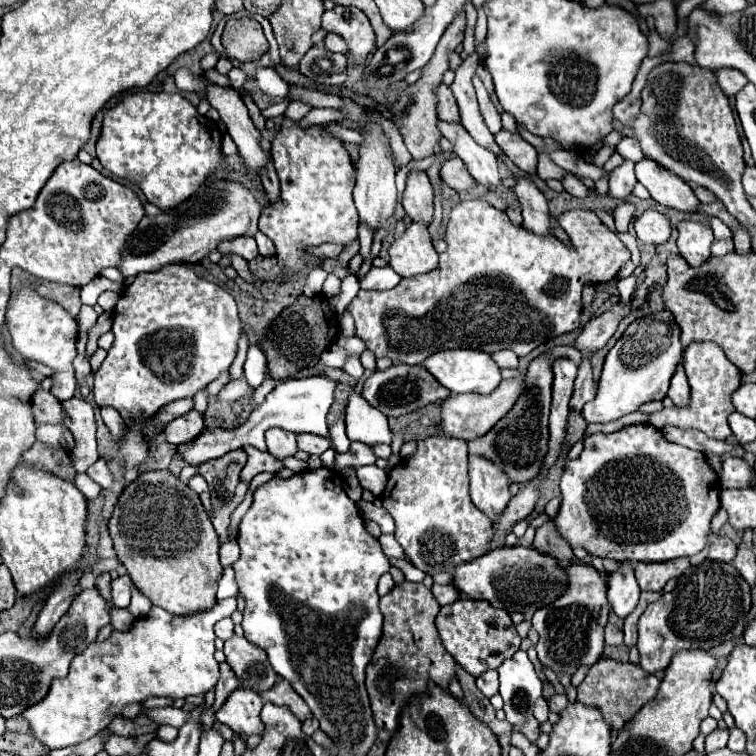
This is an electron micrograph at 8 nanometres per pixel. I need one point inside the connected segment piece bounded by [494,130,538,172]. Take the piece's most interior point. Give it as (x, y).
(515, 147)

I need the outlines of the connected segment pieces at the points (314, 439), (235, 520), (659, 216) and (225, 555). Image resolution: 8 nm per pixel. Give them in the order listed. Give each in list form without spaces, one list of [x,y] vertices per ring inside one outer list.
[[[298,434],[296,440],[298,446],[296,456],[298,456],[298,458],[302,458],[302,460],[308,460],[308,458],[310,458],[310,454],[318,454],[318,456],[320,456],[320,454],[322,454],[322,452],[326,452],[326,450],[328,450],[328,446],[330,446],[330,442],[328,442],[326,438],[316,436],[316,434]]]
[[[248,492],[246,494],[246,498],[244,498],[244,502],[234,510],[234,514],[232,514],[232,520],[230,520],[230,528],[234,528],[236,532],[238,532],[238,524],[240,524],[240,520],[242,520],[242,516],[246,514],[246,510],[250,508],[250,504],[252,504],[252,492]]]
[[[646,210],[644,214],[636,216],[634,230],[636,230],[638,240],[658,246],[670,238],[672,226],[670,226],[670,218],[666,214],[656,212],[656,210]]]
[[[234,538],[226,540],[224,544],[220,544],[220,562],[222,562],[224,568],[230,566],[234,560],[238,560],[238,556],[240,556],[240,548]]]

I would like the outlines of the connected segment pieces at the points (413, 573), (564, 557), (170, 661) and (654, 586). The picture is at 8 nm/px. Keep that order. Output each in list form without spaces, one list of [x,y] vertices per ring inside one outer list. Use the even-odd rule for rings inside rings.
[[[388,558],[390,560],[390,564],[392,566],[398,567],[400,570],[402,570],[406,580],[411,582],[417,582],[420,583],[423,581],[425,577],[425,573],[422,572],[420,569],[413,566],[411,563],[404,559],[394,559],[394,558]]]
[[[550,518],[548,522],[544,522],[538,530],[536,530],[536,538],[534,538],[534,548],[540,552],[546,552],[550,556],[554,556],[562,566],[568,566],[574,562],[574,554],[570,544],[558,534],[554,520]]]
[[[237,597],[220,600],[212,610],[196,612],[192,616],[174,616],[158,606],[152,606],[148,616],[142,616],[134,622],[134,628],[126,632],[112,632],[108,640],[90,644],[84,652],[74,656],[68,676],[52,680],[50,692],[46,694],[46,698],[26,708],[24,718],[28,720],[32,734],[50,750],[66,748],[102,732],[112,722],[114,716],[122,714],[122,708],[126,704],[132,704],[132,702],[142,704],[150,696],[168,696],[178,700],[178,698],[208,692],[218,682],[218,662],[214,660],[214,652],[216,652],[214,624],[220,618],[230,616],[234,610],[237,610]]]
[[[678,558],[678,560],[668,560],[664,564],[646,564],[646,562],[638,562],[634,566],[634,576],[640,584],[640,590],[662,590],[664,584],[670,578],[680,576],[686,568],[690,566],[690,562],[686,558]]]

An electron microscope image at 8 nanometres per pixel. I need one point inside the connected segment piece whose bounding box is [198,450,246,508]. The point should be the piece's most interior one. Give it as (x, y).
(221, 474)

